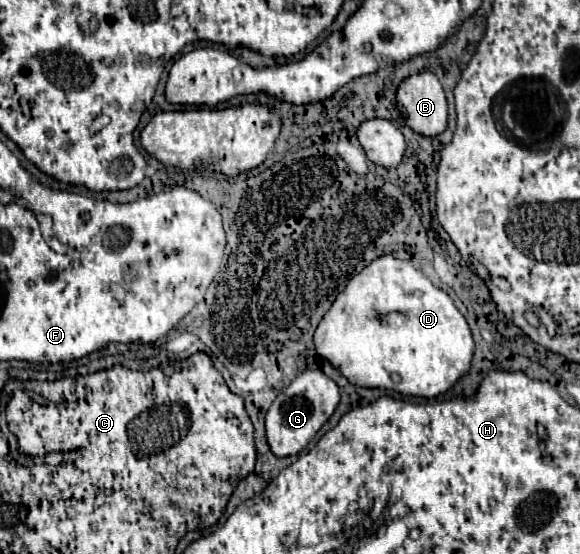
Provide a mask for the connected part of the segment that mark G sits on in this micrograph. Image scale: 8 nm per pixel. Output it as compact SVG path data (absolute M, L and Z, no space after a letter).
M306 370L294 378L294 382L276 396L270 410L266 412L266 438L272 454L282 458L302 452L322 428L322 424L332 416L338 400L340 392L336 382L330 380L322 370Z

